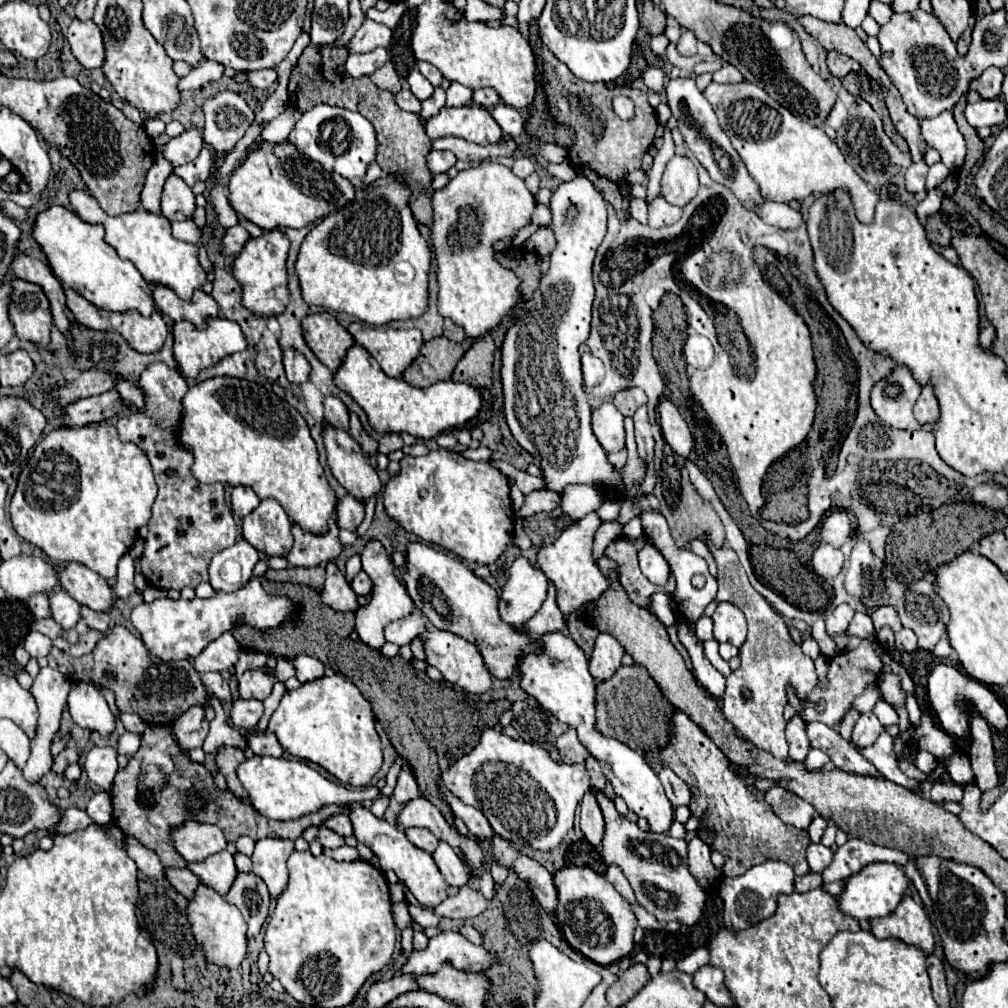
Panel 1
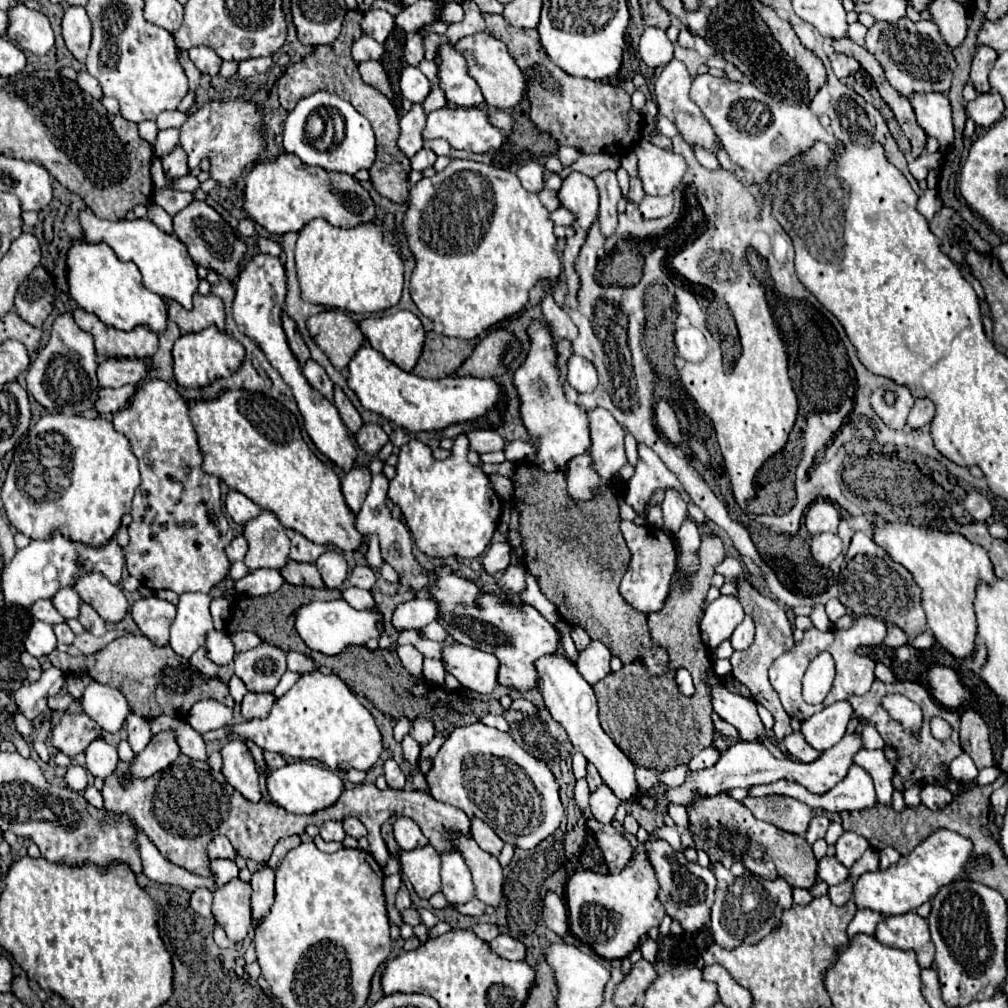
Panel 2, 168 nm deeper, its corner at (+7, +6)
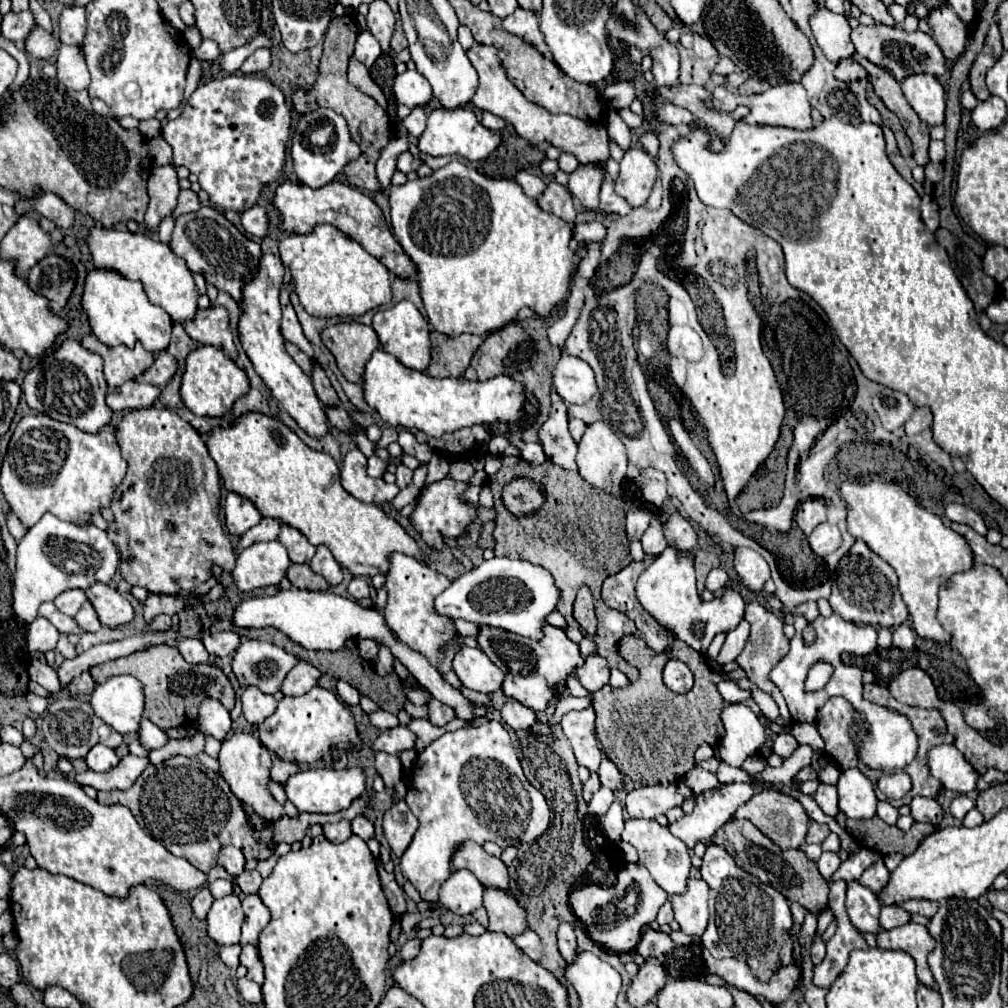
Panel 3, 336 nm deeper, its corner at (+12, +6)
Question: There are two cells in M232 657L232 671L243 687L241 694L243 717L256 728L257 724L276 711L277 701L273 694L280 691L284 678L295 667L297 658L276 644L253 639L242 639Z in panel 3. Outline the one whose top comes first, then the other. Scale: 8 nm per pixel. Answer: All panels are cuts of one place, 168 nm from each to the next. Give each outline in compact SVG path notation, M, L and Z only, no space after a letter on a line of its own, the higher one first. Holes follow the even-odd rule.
M242 639L232 655L231 668L241 687L256 687L266 694L280 691L297 658L267 641Z
M243 687L241 695L243 717L255 728L276 711L277 701L274 696L256 687Z

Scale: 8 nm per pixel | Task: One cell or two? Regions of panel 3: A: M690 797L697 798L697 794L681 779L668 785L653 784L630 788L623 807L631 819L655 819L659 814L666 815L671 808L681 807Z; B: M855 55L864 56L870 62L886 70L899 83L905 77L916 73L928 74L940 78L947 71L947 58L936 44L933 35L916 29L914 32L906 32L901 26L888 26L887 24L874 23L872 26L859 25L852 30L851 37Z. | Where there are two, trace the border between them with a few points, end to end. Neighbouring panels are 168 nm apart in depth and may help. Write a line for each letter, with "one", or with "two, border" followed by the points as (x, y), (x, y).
A: one
B: one

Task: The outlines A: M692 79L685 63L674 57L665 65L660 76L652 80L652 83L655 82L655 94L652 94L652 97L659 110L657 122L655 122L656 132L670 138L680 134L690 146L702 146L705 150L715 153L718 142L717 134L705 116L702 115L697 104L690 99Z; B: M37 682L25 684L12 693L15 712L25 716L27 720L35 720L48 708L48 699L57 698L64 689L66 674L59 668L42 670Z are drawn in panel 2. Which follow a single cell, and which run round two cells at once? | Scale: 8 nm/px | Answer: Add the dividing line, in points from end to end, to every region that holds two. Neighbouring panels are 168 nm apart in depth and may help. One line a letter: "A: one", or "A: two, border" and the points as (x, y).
A: two, border (658, 115), (665, 115), (680, 133)
B: one

